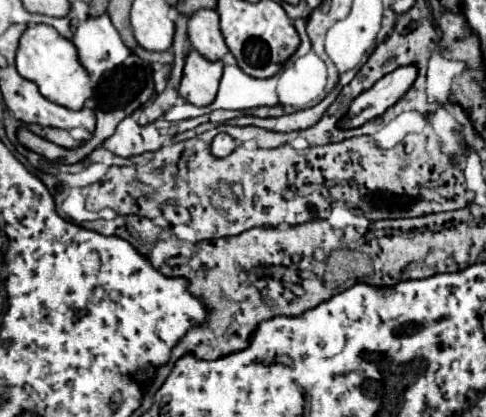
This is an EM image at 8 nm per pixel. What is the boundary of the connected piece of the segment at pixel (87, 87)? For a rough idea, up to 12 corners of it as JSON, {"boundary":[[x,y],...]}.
{"boundary":[[29,25],[17,71],[45,99],[81,109],[93,93],[75,45]]}

